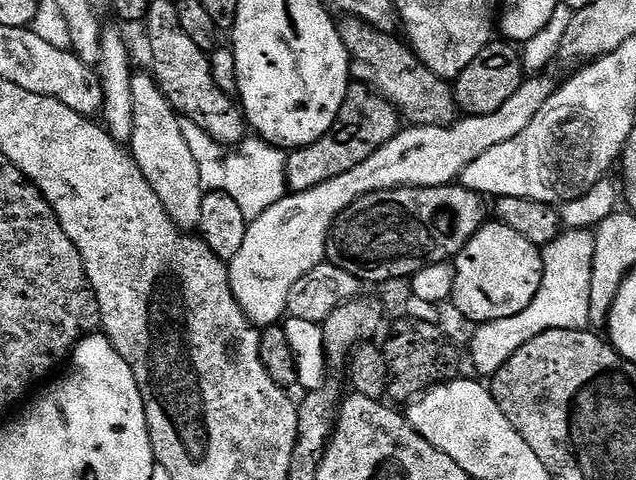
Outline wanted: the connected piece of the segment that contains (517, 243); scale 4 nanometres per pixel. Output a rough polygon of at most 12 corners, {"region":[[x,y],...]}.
{"region":[[501,223],[458,252],[452,305],[473,323],[520,315],[542,249]]}

